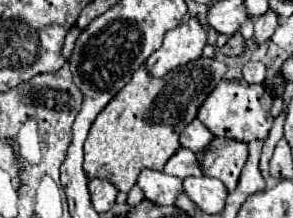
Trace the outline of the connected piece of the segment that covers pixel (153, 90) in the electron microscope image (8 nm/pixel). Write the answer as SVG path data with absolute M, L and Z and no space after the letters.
M200 57L172 69L162 79L156 79L142 65L96 117L84 143L86 175L90 179L108 179L116 185L118 191L128 193L144 169L162 171L166 161L182 147L180 135L184 127L196 119L204 99L224 79L226 71L226 63Z

